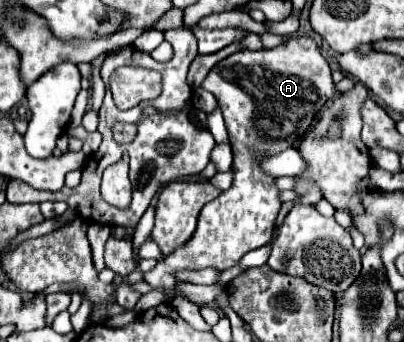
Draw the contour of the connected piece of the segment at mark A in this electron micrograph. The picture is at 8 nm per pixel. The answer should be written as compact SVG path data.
M291 37L287 43L281 43L273 49L261 49L261 51L245 49L245 51L233 53L225 57L223 61L219 61L209 71L201 87L215 95L225 119L225 127L231 137L233 155L235 155L233 157L233 185L231 189L223 191L217 199L213 199L209 205L205 205L197 221L197 229L193 237L185 245L169 253L169 257L165 259L169 261L169 273L177 269L203 269L203 267L213 267L213 269L223 271L223 269L235 267L245 253L269 243L277 213L281 209L281 201L279 201L279 189L275 187L273 177L265 175L259 169L257 159L265 155L275 155L293 147L295 141L299 141L305 135L305 131L311 127L319 109L331 99L331 95L337 95L333 87L329 63L325 61L317 43L311 37Z

